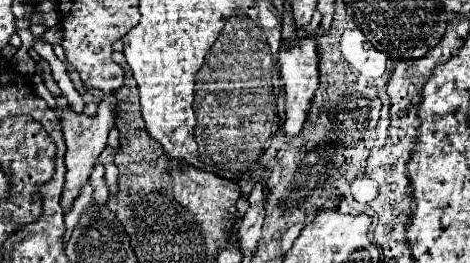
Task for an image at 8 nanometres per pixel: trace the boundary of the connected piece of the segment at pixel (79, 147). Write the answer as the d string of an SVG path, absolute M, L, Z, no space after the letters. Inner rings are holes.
M109 94L101 104L99 104L99 112L95 118L85 116L85 114L75 114L69 108L69 102L65 96L59 96L57 100L57 116L61 118L63 124L63 134L65 134L65 144L67 144L67 154L65 154L65 166L67 166L67 174L65 174L65 186L63 186L63 194L61 194L61 206L63 212L67 214L75 202L75 198L81 194L83 184L89 180L97 158L101 154L101 150L107 146L109 130L113 128L115 122L115 108L117 108L117 96Z

